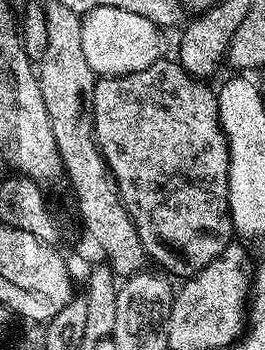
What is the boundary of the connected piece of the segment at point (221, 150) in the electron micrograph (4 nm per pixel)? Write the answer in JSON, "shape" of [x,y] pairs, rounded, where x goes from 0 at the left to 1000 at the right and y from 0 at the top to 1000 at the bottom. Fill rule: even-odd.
{"shape":[[[608,166],[558,194],[521,194],[502,211],[362,226],[351,291],[343,294],[343,334],[358,363],[358,411],[374,423],[377,440],[396,451],[404,483],[415,486],[442,520],[472,600],[532,680],[532,703],[574,746],[589,743],[604,754],[596,763],[619,780],[642,783],[649,791],[709,794],[743,786],[777,754],[815,743],[879,686],[872,591],[864,589],[864,414],[857,414],[857,397],[826,346],[823,271],[808,260],[792,263],[766,243],[777,237],[755,226],[709,214],[657,169],[630,169]]]}

